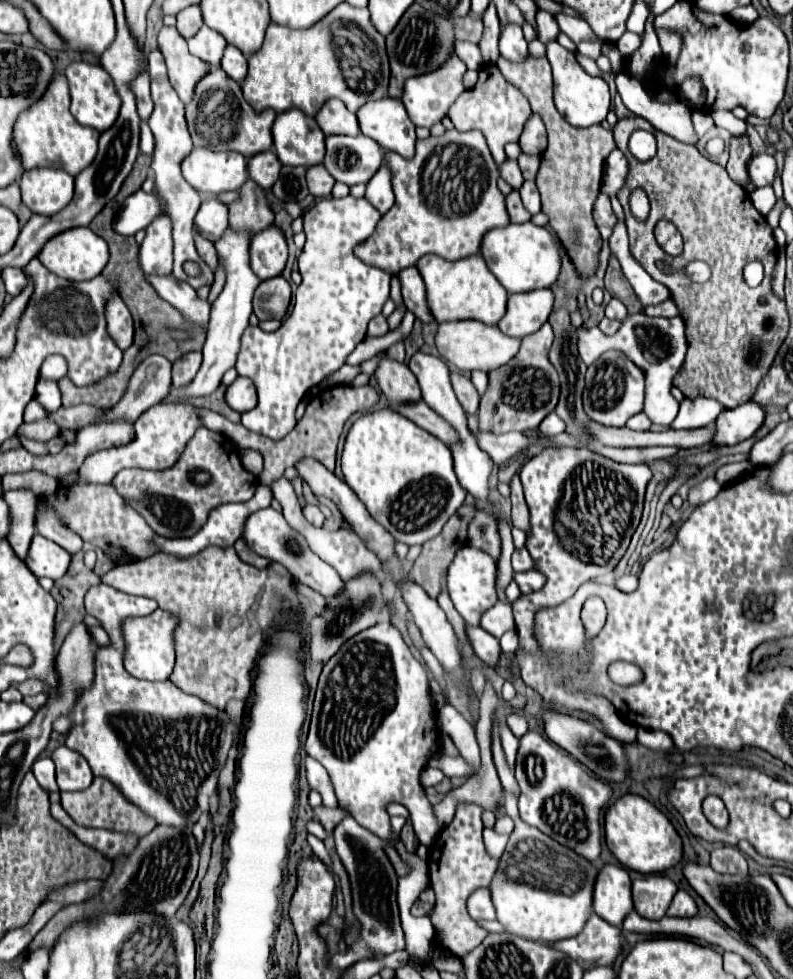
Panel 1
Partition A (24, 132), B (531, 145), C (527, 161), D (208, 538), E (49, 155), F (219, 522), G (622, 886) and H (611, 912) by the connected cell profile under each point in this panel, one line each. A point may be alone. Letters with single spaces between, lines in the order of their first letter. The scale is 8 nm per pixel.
A E
B
C
D F
G H

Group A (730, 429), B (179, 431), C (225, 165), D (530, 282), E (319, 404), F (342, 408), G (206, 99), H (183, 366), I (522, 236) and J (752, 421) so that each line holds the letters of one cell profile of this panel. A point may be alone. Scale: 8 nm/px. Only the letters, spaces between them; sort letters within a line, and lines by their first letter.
A J
B
C
D I
E F
G
H

